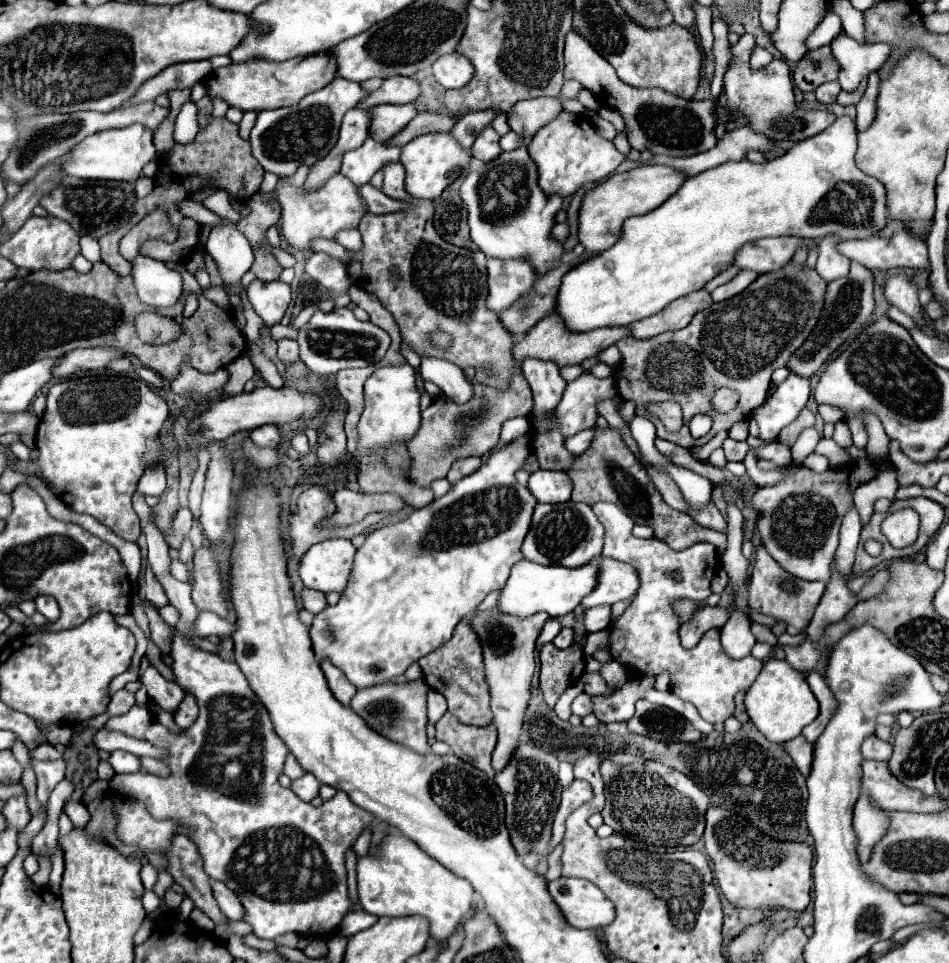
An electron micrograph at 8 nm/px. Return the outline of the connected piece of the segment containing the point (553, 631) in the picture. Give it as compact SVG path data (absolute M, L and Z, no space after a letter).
M549 618L549 620L545 622L539 638L537 638L537 650L541 650L541 644L553 642L553 638L555 638L559 632L561 632L561 622L559 622L559 618Z

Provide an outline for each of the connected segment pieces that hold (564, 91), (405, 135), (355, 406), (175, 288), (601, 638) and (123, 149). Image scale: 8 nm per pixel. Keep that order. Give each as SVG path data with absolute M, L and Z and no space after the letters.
M566 80L561 89L561 96L568 99L576 99L582 86L575 80Z
M419 112L415 116L415 120L411 120L411 124L407 124L407 128L403 132L399 132L395 138L391 138L387 144L389 146L405 146L407 140L413 140L427 132L449 132L461 116L463 114L451 116L445 112Z
M375 366L361 368L361 370L343 370L341 384L337 384L341 396L349 404L349 412L345 418L345 434L347 434L347 450L351 456L357 452L357 442L359 442L357 424L359 424L359 416L363 412L363 384L371 376L373 370L375 370Z
M137 256L131 264L131 278L143 304L155 308L169 308L177 304L183 294L183 280L177 270L171 270L149 256Z
M610 629L601 630L599 632L590 633L586 639L585 646L583 647L583 652L585 655L593 656L595 650L605 646L608 650L610 649Z
M131 124L119 130L103 130L81 140L63 162L63 174L87 180L127 180L135 182L141 176L141 168L155 158L155 146L151 142L153 132L141 124Z

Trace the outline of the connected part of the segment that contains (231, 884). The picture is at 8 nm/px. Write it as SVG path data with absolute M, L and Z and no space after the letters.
M133 494L133 510L139 514L141 530L147 538L147 560L169 604L181 612L179 634L171 644L171 670L175 682L197 698L199 716L191 728L181 732L171 732L141 706L133 706L123 716L109 718L105 730L123 732L163 748L167 752L163 762L171 770L165 778L139 774L113 776L109 790L143 800L155 820L175 820L177 832L195 842L205 872L237 894L245 910L243 920L251 924L257 938L275 940L287 932L301 936L329 934L321 930L335 930L351 910L345 852L375 818L355 806L342 790L319 808L313 808L279 784L277 778L283 770L287 746L275 734L267 708L235 662L225 662L213 652L191 646L189 632L199 614L191 602L191 584L173 578L169 546L141 494Z

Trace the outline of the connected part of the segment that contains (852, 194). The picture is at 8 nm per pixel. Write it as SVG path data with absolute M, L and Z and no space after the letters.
M843 116L825 132L797 142L787 154L767 160L765 164L753 164L749 160L725 162L685 180L659 208L627 218L619 240L609 250L583 260L563 276L557 294L557 314L565 328L569 332L589 332L595 328L627 326L649 318L673 300L701 290L711 278L727 270L735 252L751 240L767 236L797 236L811 240L827 234L839 234L843 240L851 240L877 234L887 218L885 188L879 180L863 174L855 166L855 148L855 122Z

